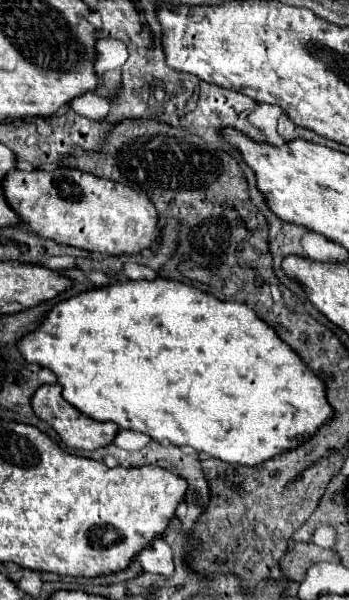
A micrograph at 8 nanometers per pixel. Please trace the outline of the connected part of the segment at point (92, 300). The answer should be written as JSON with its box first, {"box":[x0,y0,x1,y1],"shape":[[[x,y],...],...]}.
{"box":[19,279,333,465],"shape":[[[157,279],[157,281],[117,281],[109,283],[105,287],[97,287],[91,291],[85,291],[77,297],[65,299],[57,303],[45,321],[29,335],[19,339],[19,351],[29,363],[37,363],[41,367],[49,367],[57,377],[59,385],[63,387],[63,397],[77,407],[81,413],[95,421],[113,421],[121,429],[130,429],[147,433],[155,441],[169,441],[173,445],[189,445],[195,451],[203,451],[209,457],[227,461],[227,463],[241,463],[241,465],[259,465],[267,459],[273,459],[275,455],[281,455],[285,451],[297,449],[307,439],[313,437],[313,433],[319,431],[319,427],[333,419],[333,407],[327,401],[325,395],[325,383],[323,379],[313,373],[303,359],[285,343],[279,339],[273,327],[269,327],[265,321],[257,317],[257,313],[241,303],[225,303],[209,293],[203,293],[191,285],[173,281],[173,279]]]}

